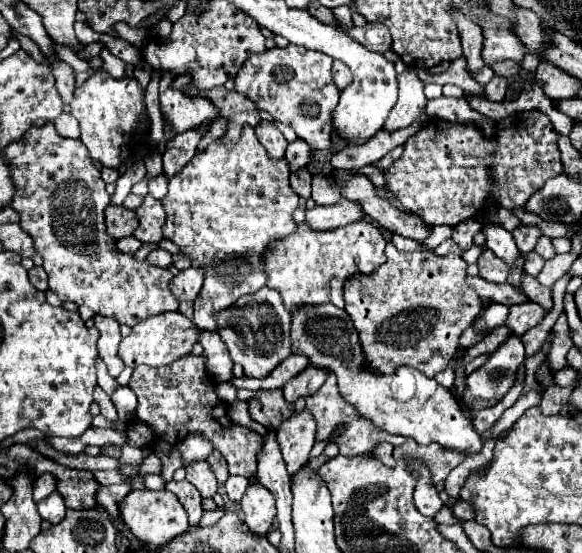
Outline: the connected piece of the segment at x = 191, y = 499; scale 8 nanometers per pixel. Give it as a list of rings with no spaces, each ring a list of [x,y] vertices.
[[[170,481],[166,485],[168,491],[172,491],[178,501],[182,503],[182,507],[186,509],[188,517],[190,517],[190,525],[196,525],[202,517],[202,497],[198,493],[198,489],[194,489],[194,485],[190,485],[190,481]]]

